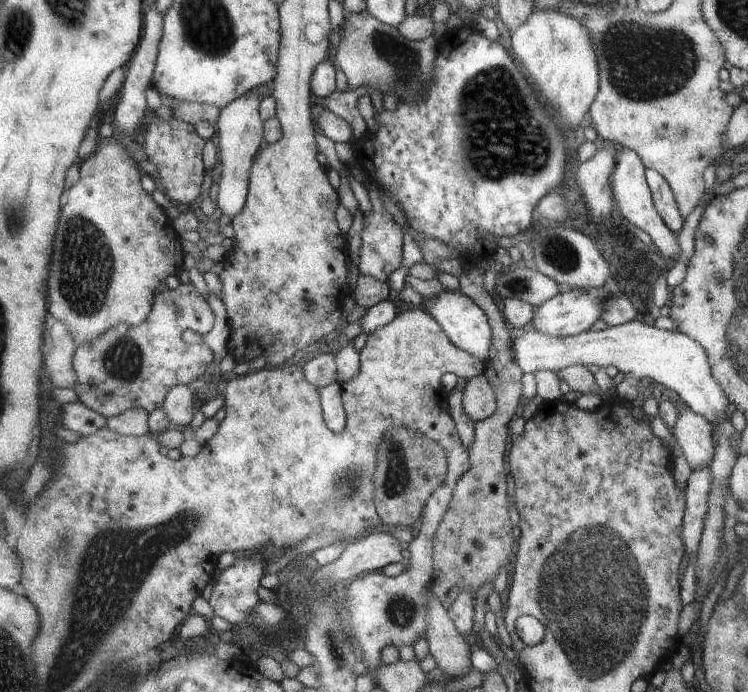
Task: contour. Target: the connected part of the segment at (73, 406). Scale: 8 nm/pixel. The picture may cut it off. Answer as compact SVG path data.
M79 401L62 406L59 424L78 434L95 434L96 431L105 429L107 420Z

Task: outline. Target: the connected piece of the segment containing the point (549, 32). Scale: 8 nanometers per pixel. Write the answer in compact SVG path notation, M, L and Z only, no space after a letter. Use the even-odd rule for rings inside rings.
M532 8L527 20L517 26L515 34L511 34L510 42L518 64L525 70L525 76L549 102L547 106L551 106L558 128L571 134L569 128L573 130L579 126L599 88L597 60L587 30L564 11Z

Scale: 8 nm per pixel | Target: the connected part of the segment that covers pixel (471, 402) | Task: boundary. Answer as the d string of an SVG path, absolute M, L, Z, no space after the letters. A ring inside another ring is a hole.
M484 374L466 380L463 390L463 408L476 423L497 412L495 390Z

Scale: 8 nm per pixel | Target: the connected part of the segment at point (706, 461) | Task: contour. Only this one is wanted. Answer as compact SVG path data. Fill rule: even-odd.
M689 408L681 412L676 416L672 435L691 472L699 472L711 464L714 453L711 425L700 414Z

